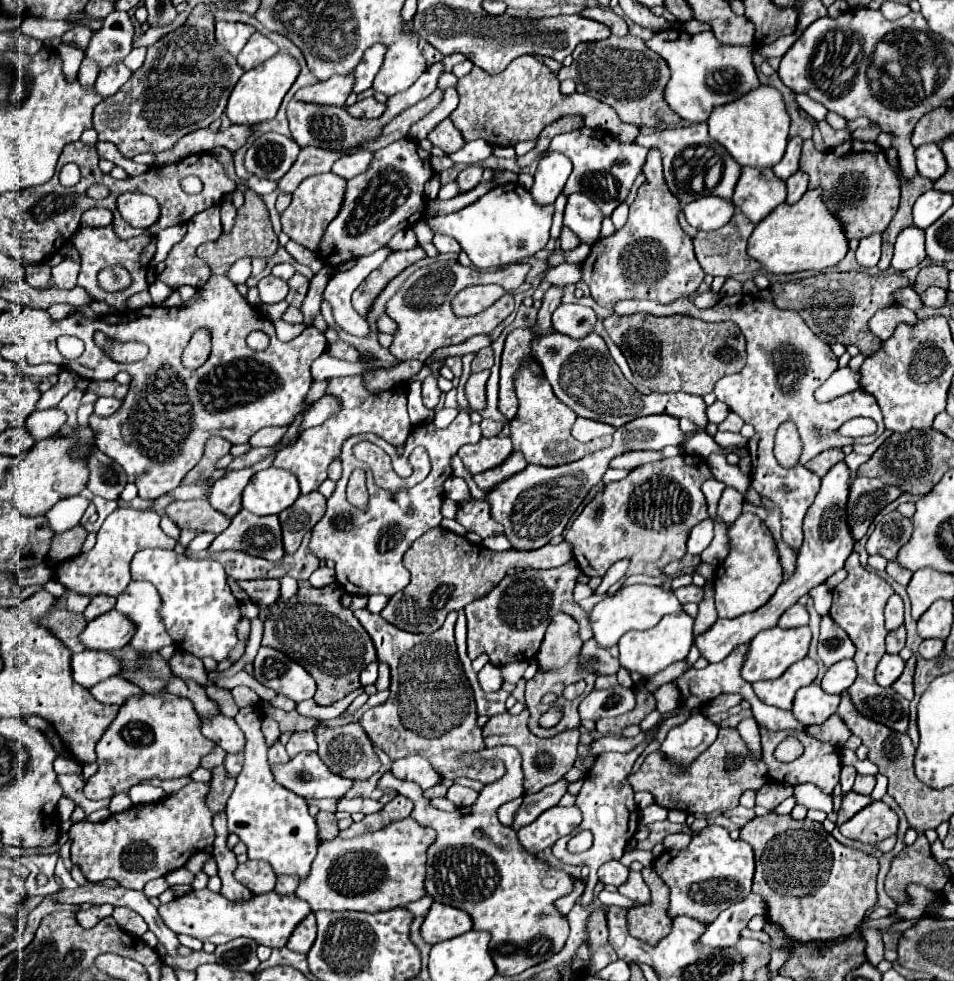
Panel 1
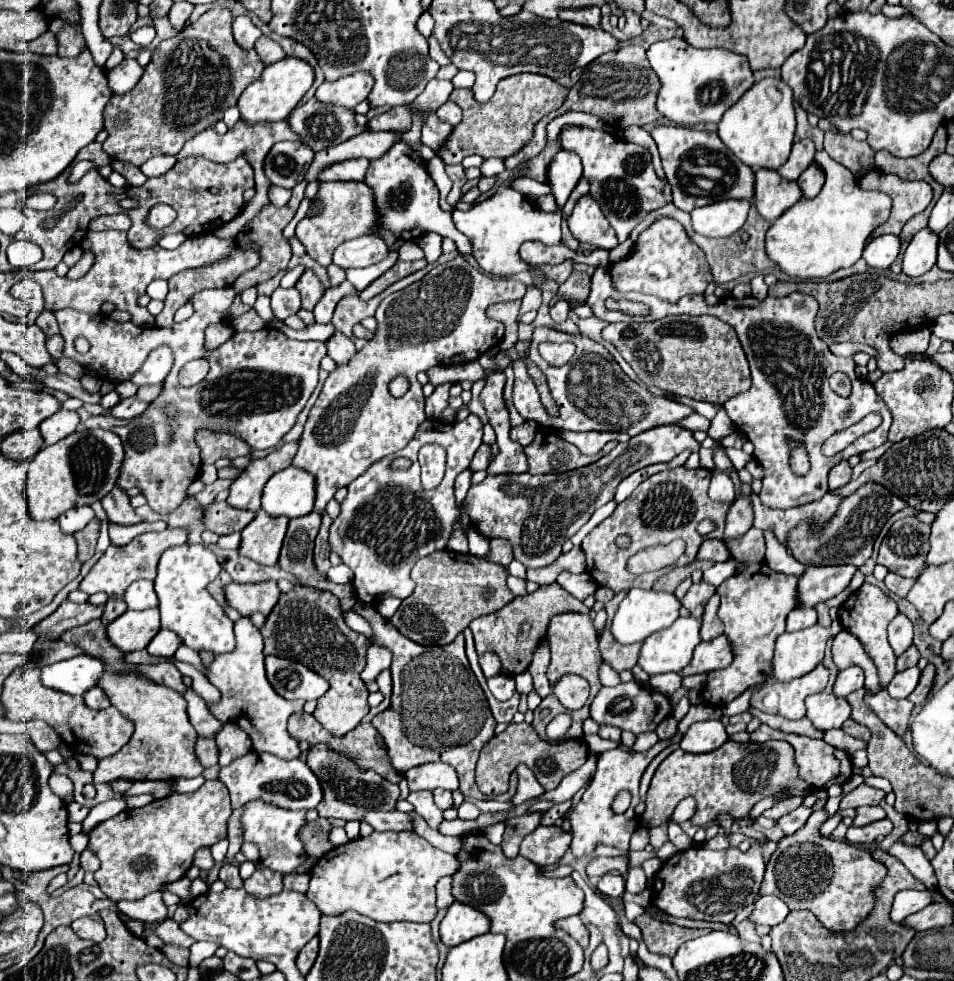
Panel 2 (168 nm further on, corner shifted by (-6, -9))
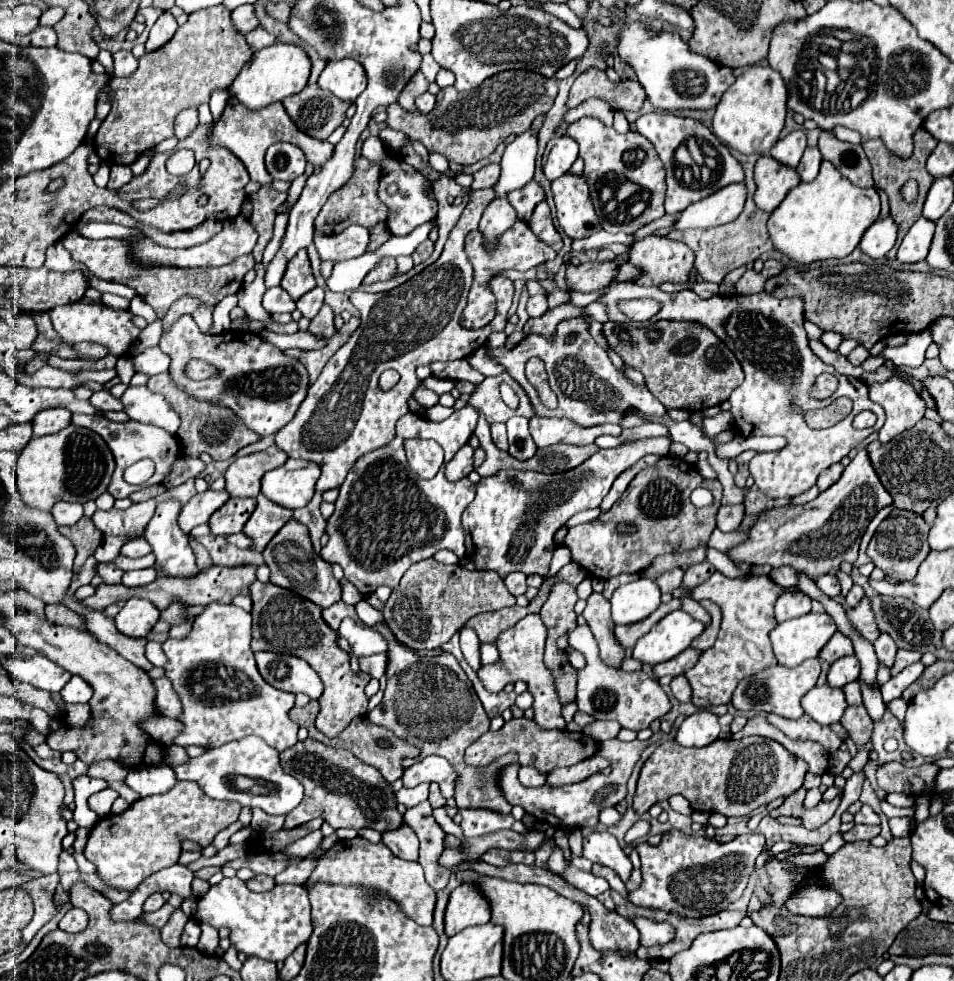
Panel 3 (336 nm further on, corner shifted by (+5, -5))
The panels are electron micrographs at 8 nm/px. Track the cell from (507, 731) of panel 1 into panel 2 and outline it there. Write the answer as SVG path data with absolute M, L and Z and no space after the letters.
M526 722L510 723L505 732L493 736L481 750L479 762L477 762L477 786L487 796L500 795L509 788L510 774L517 764L527 764L531 772L537 776L539 784L549 792L559 786L559 782L581 768L587 760L587 744L583 740L565 740L563 744L547 744L543 742L531 724Z

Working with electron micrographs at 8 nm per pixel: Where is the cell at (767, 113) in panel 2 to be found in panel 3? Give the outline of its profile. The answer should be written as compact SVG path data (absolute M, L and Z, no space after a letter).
M750 66L720 98L712 118L714 134L732 150L744 154L770 154L770 148L776 144L778 134L784 128L786 100L788 90L780 72L770 66Z

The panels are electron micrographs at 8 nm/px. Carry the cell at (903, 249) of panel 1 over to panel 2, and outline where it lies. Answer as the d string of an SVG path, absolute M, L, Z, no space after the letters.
M929 228L919 230L903 254L903 274L917 278L929 272L937 260L937 240L937 234Z

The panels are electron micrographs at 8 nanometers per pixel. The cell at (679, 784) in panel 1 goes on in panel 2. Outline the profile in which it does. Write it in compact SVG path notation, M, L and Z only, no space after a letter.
M727 740L721 748L707 754L687 754L677 748L659 764L651 780L643 824L647 828L667 824L683 798L693 798L697 802L697 810L691 818L691 824L695 826L707 826L721 814L729 814L731 818L747 818L759 800L773 796L783 788L789 788L789 796L809 794L809 786L797 778L793 748L787 742L771 740L765 744L739 744Z

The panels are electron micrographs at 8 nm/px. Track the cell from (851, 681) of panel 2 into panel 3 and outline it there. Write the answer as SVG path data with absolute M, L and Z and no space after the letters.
M844 656L832 662L828 670L828 684L834 688L842 688L848 682L858 680L858 676L860 676L860 662L856 660L856 656Z

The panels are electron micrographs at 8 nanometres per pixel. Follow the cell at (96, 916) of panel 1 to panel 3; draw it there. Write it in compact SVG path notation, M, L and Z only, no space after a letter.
M72 908L64 914L58 928L64 932L82 932L88 926L88 914L80 908Z

